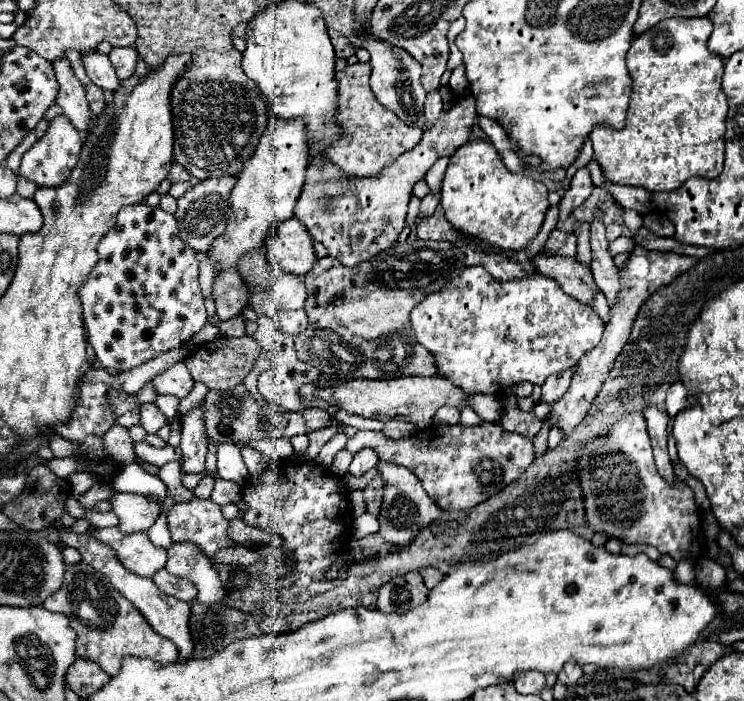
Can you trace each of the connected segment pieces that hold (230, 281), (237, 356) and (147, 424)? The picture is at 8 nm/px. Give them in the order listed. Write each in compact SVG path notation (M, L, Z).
M235 270L221 272L219 276L215 276L213 282L213 298L215 298L219 320L229 320L239 316L241 310L247 306L249 288L241 280L239 272Z
M251 336L217 338L209 344L203 344L195 354L191 354L185 360L185 364L189 366L193 380L201 380L201 382L207 384L209 390L231 390L239 382L243 382L243 378L253 370L259 354L261 354L261 346Z
M143 404L139 408L141 408L141 426L147 432L157 432L159 428L169 424L169 418L161 414L161 410L155 404Z

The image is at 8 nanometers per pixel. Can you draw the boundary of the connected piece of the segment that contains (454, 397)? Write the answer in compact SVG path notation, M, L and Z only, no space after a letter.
M405 376L405 378L393 378L393 380L349 380L335 388L317 388L315 394L323 400L329 400L331 404L339 404L349 414L359 414L359 416L377 418L377 420L397 418L397 420L413 422L419 428L431 426L431 420L441 406L463 408L467 406L467 400L471 398L459 386L455 386L449 378L443 378L443 376L429 376L429 378Z

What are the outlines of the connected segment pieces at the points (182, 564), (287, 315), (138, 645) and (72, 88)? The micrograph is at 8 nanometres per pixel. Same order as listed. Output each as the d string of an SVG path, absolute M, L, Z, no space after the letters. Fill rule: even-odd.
M171 544L167 548L167 572L175 574L177 578L189 580L197 588L195 602L199 604L223 604L223 598L227 596L219 576L217 568L207 562L207 558L197 550L197 546L191 544Z
M303 308L281 312L279 324L281 324L281 328L283 328L285 334L289 334L289 336L295 338L295 336L299 336L307 328L307 314L305 314Z
M79 562L71 564L65 570L63 586L53 592L45 604L51 612L61 612L69 618L69 626L77 632L75 640L75 654L79 658L87 658L97 662L109 676L117 676L121 670L121 662L127 656L137 658L151 658L153 662L165 666L177 660L177 648L171 640L159 636L147 620L141 616L141 612L119 592L111 586L111 582L97 572L93 566ZM75 596L75 602L73 602ZM73 608L77 608L73 612Z
M63 58L61 62L53 62L53 68L55 68L57 82L59 82L59 94L55 98L55 104L61 106L63 116L67 116L77 130L89 132L91 110L87 106L85 88L75 78L67 58Z

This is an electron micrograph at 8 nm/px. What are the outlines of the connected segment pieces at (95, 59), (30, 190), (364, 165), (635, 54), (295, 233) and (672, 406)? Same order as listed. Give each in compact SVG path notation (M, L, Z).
M93 52L87 56L81 56L81 60L83 60L87 76L91 78L91 82L95 86L99 86L103 90L111 90L111 92L117 92L121 88L121 82L119 82L119 78L117 78L107 56Z
M23 176L17 178L17 194L19 194L19 196L23 196L23 198L33 198L35 190L37 190L37 184L33 184L31 180L27 180L27 178L23 178Z
M355 64L347 66L343 72L337 72L339 82L339 120L343 126L343 138L327 150L329 160L343 170L349 178L371 178L379 176L381 170L397 160L403 152L415 148L421 142L423 130L417 126L409 126L397 118L391 110L381 106L369 88L371 66Z
M707 16L701 18L665 18L643 34L635 36L627 52L627 70L633 78L633 94L627 110L627 120L621 130L607 124L597 124L591 130L593 158L601 164L605 178L641 186L649 192L671 192L677 190L687 178L715 178L723 170L725 150L725 118L727 98L721 90L721 76L725 60L719 54L707 50L707 38L713 30L713 22Z
M297 218L281 222L275 232L265 240L265 246L267 254L287 274L305 276L317 260L313 240L307 228Z
M673 382L667 390L667 414L675 416L677 412L681 412L685 408L685 398L687 398L687 390L683 388L681 382Z

